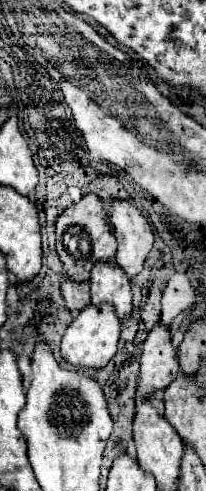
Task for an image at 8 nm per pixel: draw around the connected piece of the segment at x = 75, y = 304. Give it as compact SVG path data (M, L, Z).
M65 277L65 281L61 283L61 295L65 299L65 307L71 313L79 313L81 309L85 309L91 301L89 301L89 285L87 281L77 283Z

